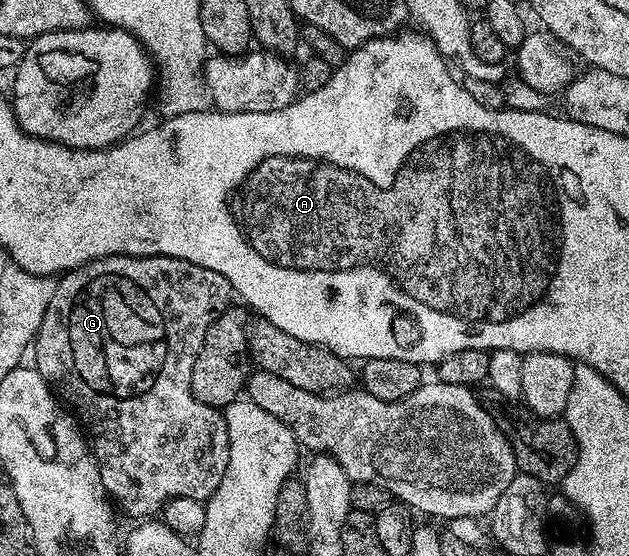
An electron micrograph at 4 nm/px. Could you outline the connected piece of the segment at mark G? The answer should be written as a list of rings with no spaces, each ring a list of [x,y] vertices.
[[[107,256],[101,260],[91,260],[90,263],[85,264],[83,268],[63,273],[63,275],[56,280],[56,289],[50,298],[50,306],[46,306],[46,314],[42,318],[42,326],[38,330],[34,341],[34,356],[36,352],[34,367],[40,371],[44,381],[52,385],[57,397],[71,409],[75,419],[82,425],[83,431],[86,433],[86,439],[92,449],[92,457],[96,459],[96,465],[100,471],[102,486],[108,491],[108,499],[112,501],[113,505],[115,505],[119,511],[121,508],[128,516],[140,516],[136,518],[155,517],[157,513],[163,509],[164,505],[174,498],[194,498],[195,500],[203,500],[206,502],[214,494],[214,490],[218,490],[218,486],[226,474],[226,466],[230,462],[230,438],[226,430],[224,413],[221,409],[206,406],[202,402],[198,402],[198,398],[194,398],[192,387],[190,386],[190,374],[194,370],[194,358],[202,346],[202,338],[206,338],[206,330],[210,330],[210,322],[217,320],[233,303],[233,300],[234,293],[230,282],[226,282],[226,278],[222,278],[222,274],[218,274],[218,270],[206,270],[206,266],[194,266],[194,262],[186,262],[182,258],[170,258],[169,256]]]

